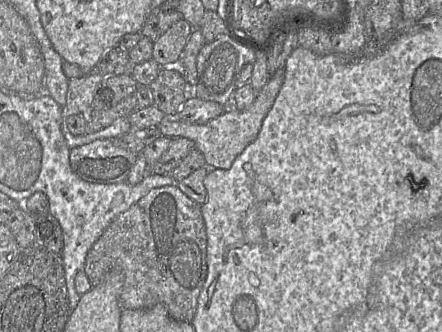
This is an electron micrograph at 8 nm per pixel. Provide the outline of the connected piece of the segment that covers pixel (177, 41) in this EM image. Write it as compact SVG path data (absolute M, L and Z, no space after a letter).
M185 19L176 22L154 42L152 59L160 67L176 67L192 31Z

